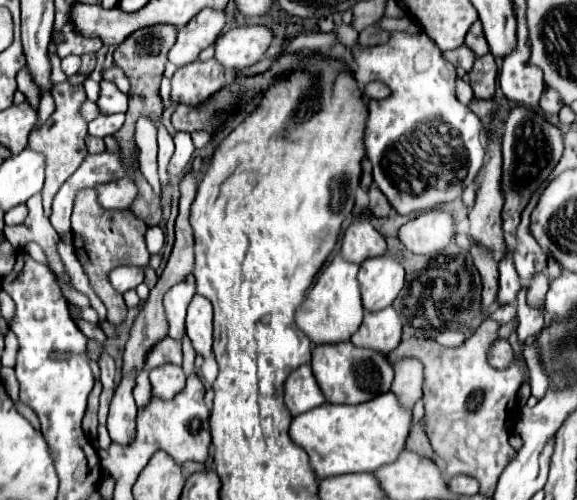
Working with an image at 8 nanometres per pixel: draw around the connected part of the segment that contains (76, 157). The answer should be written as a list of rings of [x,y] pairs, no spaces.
[[[66,82],[56,84],[52,88],[52,96],[54,96],[54,102],[56,102],[54,114],[40,128],[30,132],[30,136],[28,136],[28,146],[32,150],[38,150],[38,152],[46,154],[46,182],[44,182],[44,188],[42,188],[42,204],[44,204],[44,212],[48,216],[50,216],[50,206],[52,206],[54,194],[60,190],[60,186],[66,182],[66,178],[70,174],[74,174],[74,170],[86,158],[84,138],[86,138],[86,130],[88,130],[88,122],[82,116],[78,118],[78,108],[86,100],[86,94],[84,94],[82,86],[72,88]]]

